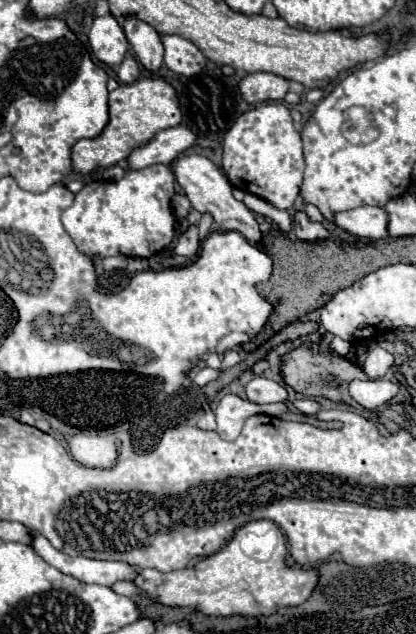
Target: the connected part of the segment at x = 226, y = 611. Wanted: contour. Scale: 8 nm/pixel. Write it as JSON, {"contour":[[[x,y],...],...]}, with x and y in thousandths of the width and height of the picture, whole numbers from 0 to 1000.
{"contour":[[[606,820],[606,823],[587,826],[582,833],[572,833],[563,849],[529,871],[486,880],[471,893],[404,902],[404,905],[351,896],[351,899],[332,902],[332,909],[317,915],[317,921],[327,921],[332,931],[341,931],[356,943],[370,943],[389,956],[413,956],[413,959],[447,956],[447,959],[466,959],[495,972],[529,972],[529,975],[548,975],[563,968],[649,972],[649,968],[663,968],[668,959],[726,953],[745,940],[745,934],[755,931],[760,915],[764,915],[764,902],[755,896],[731,899],[716,893],[688,893],[688,877],[692,877],[688,852],[683,852],[683,842],[673,839],[673,833],[649,820]]]}

